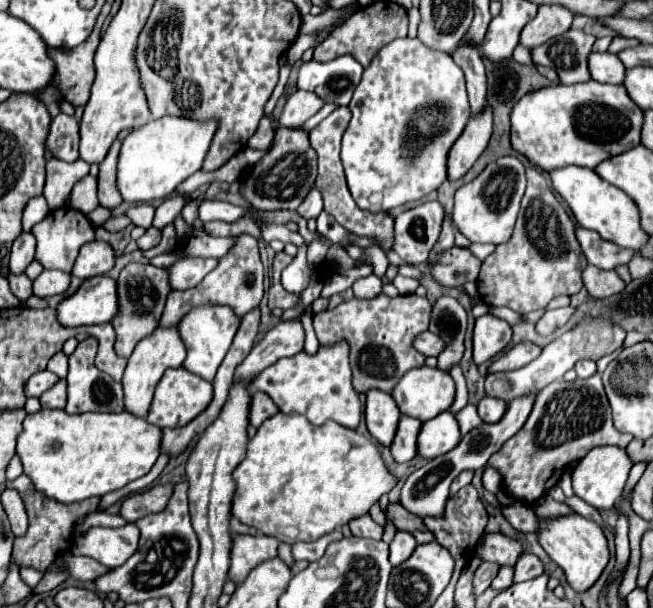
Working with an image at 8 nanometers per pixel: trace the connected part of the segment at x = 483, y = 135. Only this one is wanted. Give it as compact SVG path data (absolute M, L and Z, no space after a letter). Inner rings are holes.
M486 107L480 115L472 117L448 151L448 179L456 181L468 173L476 159L486 149L492 135L492 109Z

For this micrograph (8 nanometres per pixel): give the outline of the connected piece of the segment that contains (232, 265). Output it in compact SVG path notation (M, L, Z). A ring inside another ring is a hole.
M240 235L236 241L236 247L220 259L218 267L208 273L202 283L198 283L196 287L188 289L188 291L172 291L168 295L168 303L164 309L164 315L160 319L162 327L170 327L174 323L178 323L192 307L198 305L208 305L208 303L216 303L216 305L226 305L232 307L236 317L244 317L248 311L256 309L262 301L264 295L264 271L262 271L262 261L260 261L260 253L258 253L258 241L250 235Z

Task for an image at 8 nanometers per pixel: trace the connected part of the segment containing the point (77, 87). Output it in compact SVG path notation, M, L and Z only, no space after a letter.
M104 3L94 31L90 37L74 49L48 49L50 57L56 61L56 77L54 85L66 95L66 99L78 107L86 105L90 97L90 87L96 77L94 69L94 53L100 43L100 27L110 13L110 3Z

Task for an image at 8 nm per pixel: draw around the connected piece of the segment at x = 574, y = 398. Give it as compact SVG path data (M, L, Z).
M600 373L572 383L560 379L538 393L524 427L490 457L488 465L502 473L506 491L534 505L534 501L544 497L558 483L562 471L570 463L580 461L590 449L598 445L626 447L632 439L632 435L616 431L612 423L610 403L606 399Z

